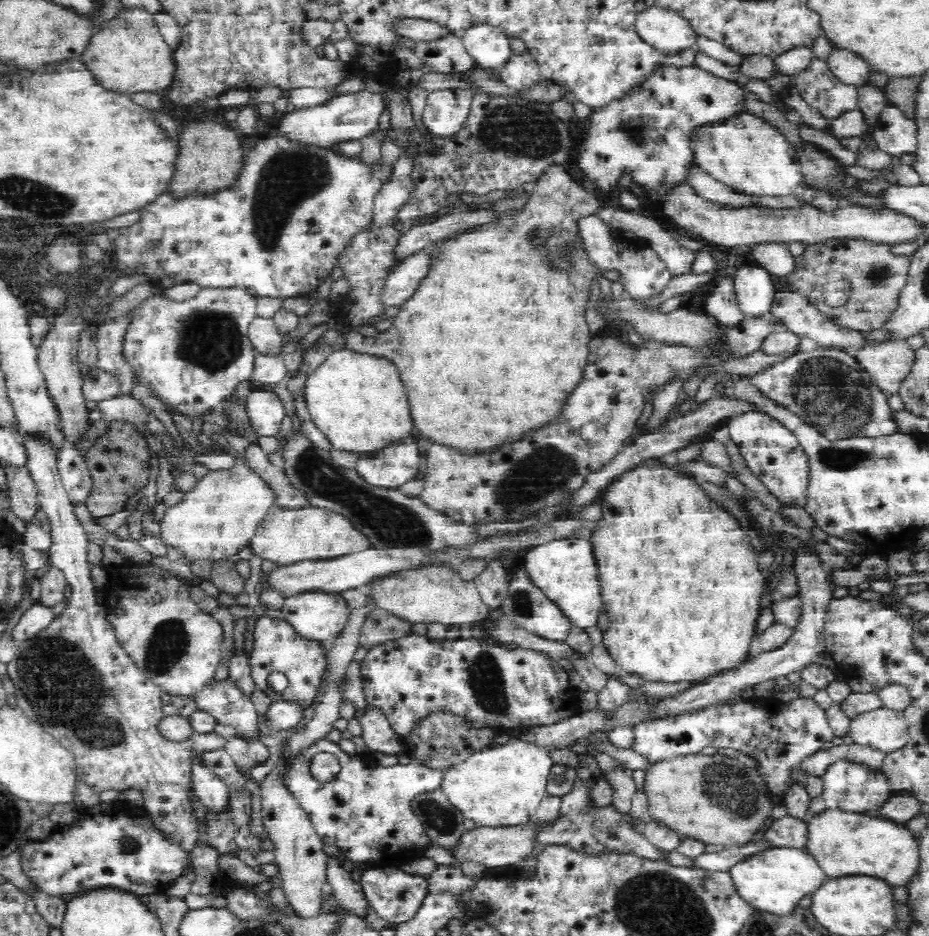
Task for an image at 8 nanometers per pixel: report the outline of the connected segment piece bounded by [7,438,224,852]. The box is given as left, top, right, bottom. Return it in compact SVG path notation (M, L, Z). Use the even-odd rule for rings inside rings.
M26 438L25 442L27 445L27 463L25 465L31 470L31 475L37 484L37 502L39 503L42 512L49 518L51 524L51 547L48 552L52 560L51 566L56 566L64 572L67 583L70 584L71 596L66 598L63 615L54 618L46 628L42 628L40 632L36 633L36 636L32 636L30 640L17 644L16 657L11 662L7 663L8 677L12 679L14 682L14 689L16 689L14 695L16 697L17 706L24 712L24 715L30 717L31 720L35 721L37 724L40 724L48 734L51 734L68 751L70 758L73 760L73 766L76 767L76 770L74 770L76 780L86 783L95 793L111 789L121 792L125 788L141 791L144 797L143 806L147 809L147 812L151 812L151 816L154 816L155 824L158 824L164 832L170 832L171 836L174 836L180 843L180 846L186 848L187 851L190 852L190 850L194 848L194 845L199 842L202 828L201 823L198 822L198 818L196 818L196 808L194 808L194 802L192 802L192 800L194 800L192 796L196 794L195 776L194 772L192 772L192 757L197 756L200 752L208 752L208 750L216 750L217 748L222 747L222 744L224 744L224 737L221 737L215 731L208 733L194 731L187 743L180 744L174 740L168 740L167 737L160 732L159 724L163 718L163 705L160 699L162 691L156 684L153 684L147 679L140 671L140 668L137 668L134 665L134 662L128 657L128 654L122 649L122 646L120 646L119 641L117 640L115 628L111 621L108 620L111 614L104 611L104 609L100 609L100 607L96 605L96 601L94 601L94 594L96 594L98 588L94 586L94 582L90 577L91 566L86 560L86 547L89 542L86 533L76 516L75 505L70 500L66 489L63 487L63 482L57 469L57 460L52 458L52 452L49 452L49 448L45 448L45 444L41 444L38 439Z

